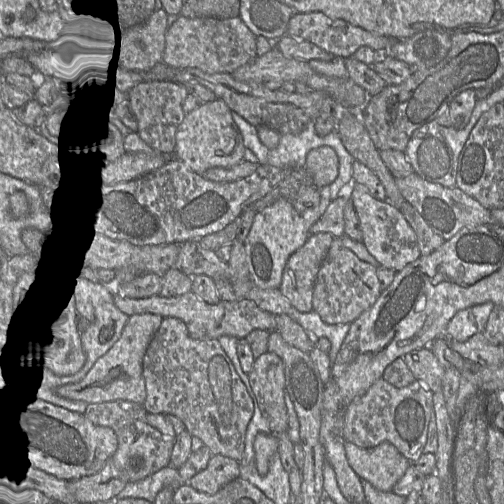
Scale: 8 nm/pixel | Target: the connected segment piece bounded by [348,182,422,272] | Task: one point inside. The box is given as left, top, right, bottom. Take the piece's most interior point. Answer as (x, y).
(388, 237)

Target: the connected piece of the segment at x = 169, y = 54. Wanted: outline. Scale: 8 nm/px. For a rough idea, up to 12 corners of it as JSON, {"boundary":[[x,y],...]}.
{"boundary":[[168,17],[162,63],[231,74],[256,55],[239,17]]}

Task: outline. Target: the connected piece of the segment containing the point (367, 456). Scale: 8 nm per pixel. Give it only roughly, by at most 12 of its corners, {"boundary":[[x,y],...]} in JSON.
{"boundary":[[345,441],[361,480],[392,492],[412,464],[389,442],[360,448]]}

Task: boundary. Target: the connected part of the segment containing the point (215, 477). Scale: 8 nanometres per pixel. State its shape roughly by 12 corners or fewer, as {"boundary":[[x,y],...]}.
{"boundary":[[212,455],[187,484],[214,495],[239,477],[238,461]]}

